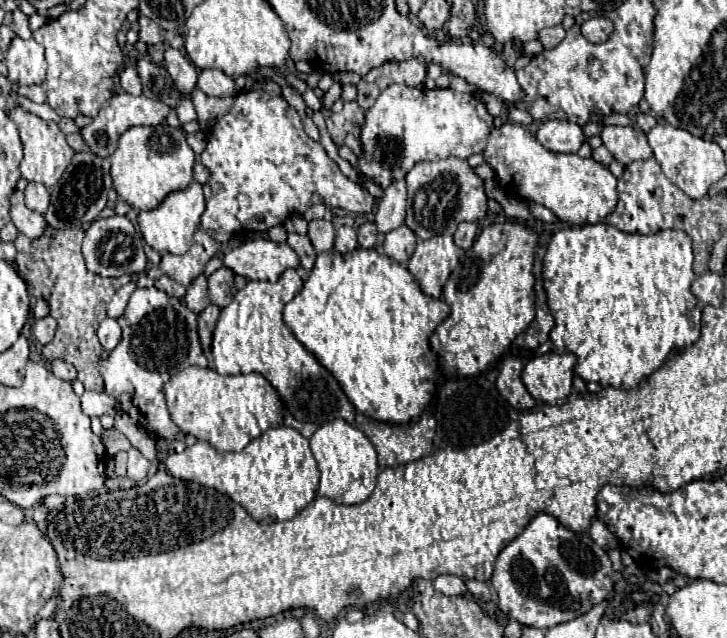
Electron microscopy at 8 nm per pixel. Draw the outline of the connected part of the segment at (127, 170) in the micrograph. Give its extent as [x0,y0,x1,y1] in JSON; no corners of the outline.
[110,127,194,211]

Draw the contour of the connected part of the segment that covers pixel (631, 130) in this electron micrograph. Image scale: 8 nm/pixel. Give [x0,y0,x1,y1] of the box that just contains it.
[602,125,652,165]

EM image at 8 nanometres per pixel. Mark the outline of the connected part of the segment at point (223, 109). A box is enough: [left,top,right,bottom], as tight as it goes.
[192,87,234,131]

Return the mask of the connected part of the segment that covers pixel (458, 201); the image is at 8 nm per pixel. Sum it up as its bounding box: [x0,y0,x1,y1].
[406,159,486,239]

